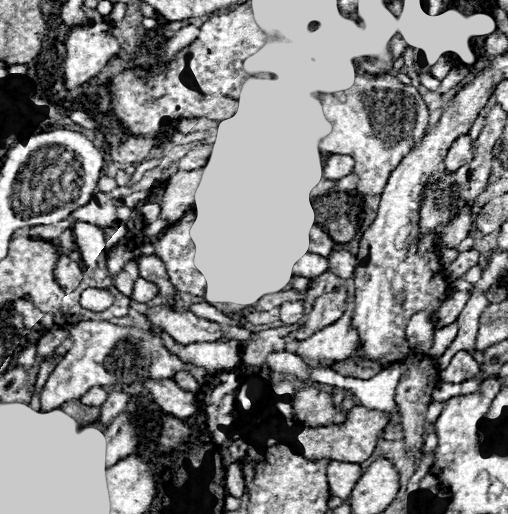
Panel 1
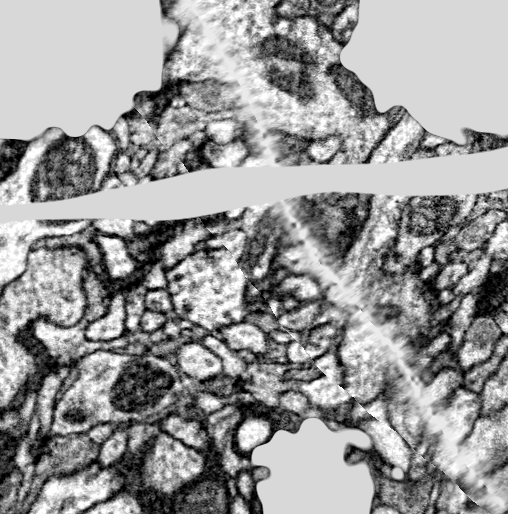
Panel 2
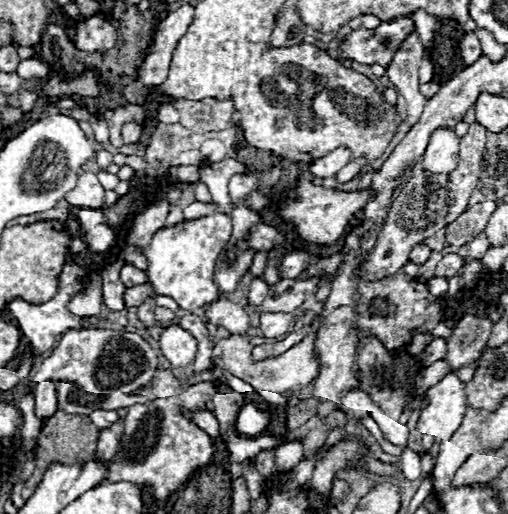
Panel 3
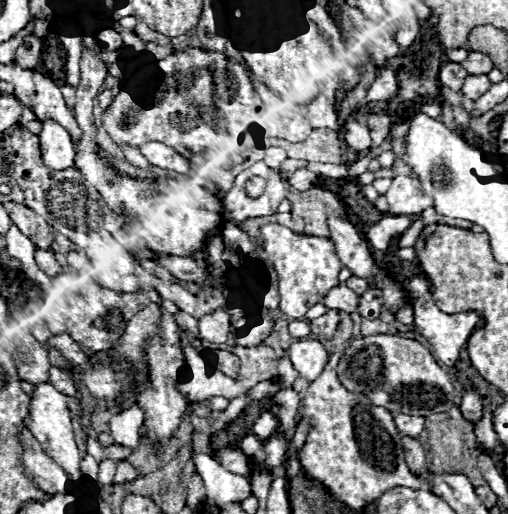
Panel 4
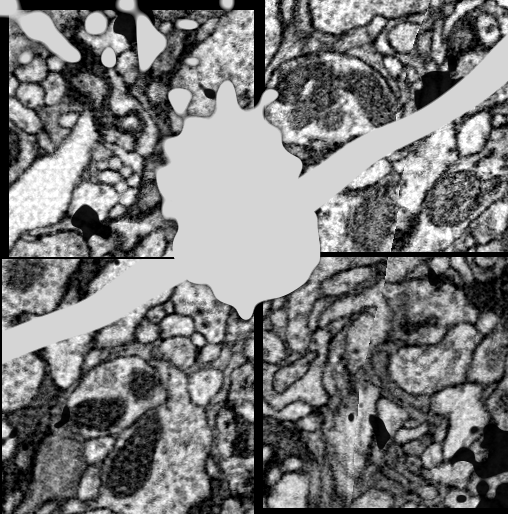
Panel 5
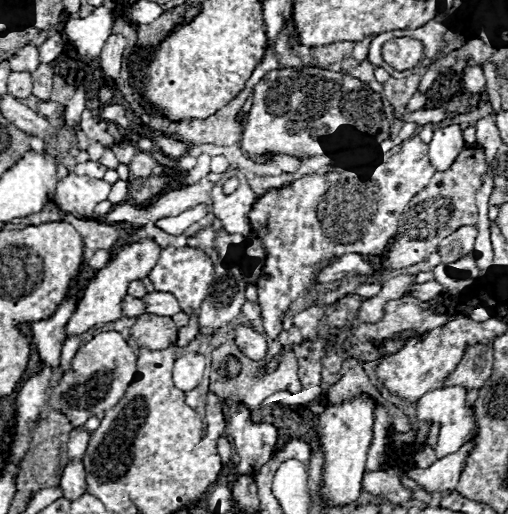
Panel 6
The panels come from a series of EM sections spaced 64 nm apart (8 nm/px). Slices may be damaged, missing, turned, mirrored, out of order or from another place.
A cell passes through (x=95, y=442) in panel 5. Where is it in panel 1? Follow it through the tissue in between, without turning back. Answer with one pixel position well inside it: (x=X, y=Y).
(x=95, y=398)

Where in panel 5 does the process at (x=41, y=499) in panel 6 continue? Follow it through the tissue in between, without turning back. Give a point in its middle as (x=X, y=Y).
(x=156, y=478)

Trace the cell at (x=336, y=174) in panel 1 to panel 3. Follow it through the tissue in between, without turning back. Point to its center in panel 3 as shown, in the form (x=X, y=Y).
(x=330, y=164)

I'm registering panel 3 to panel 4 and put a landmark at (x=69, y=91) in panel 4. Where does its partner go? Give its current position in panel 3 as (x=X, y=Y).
(x=428, y=92)

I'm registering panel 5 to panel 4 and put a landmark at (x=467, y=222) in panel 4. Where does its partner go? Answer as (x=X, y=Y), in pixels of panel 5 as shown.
(x=37, y=233)

